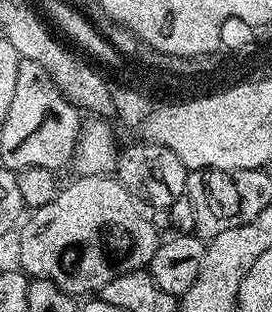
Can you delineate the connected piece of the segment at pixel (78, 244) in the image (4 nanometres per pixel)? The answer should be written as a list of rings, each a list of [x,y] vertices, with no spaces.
[[[102,173],[88,177],[79,175],[76,178],[76,181],[71,181],[68,185],[66,182],[60,188],[53,203],[45,203],[45,207],[34,210],[30,214],[31,218],[28,216],[22,222],[18,230],[20,233],[17,265],[28,278],[52,281],[66,293],[95,295],[123,273],[138,273],[146,270],[157,247],[161,244],[161,233],[160,230],[155,229],[150,216],[139,210],[140,202],[132,197],[118,176]]]

